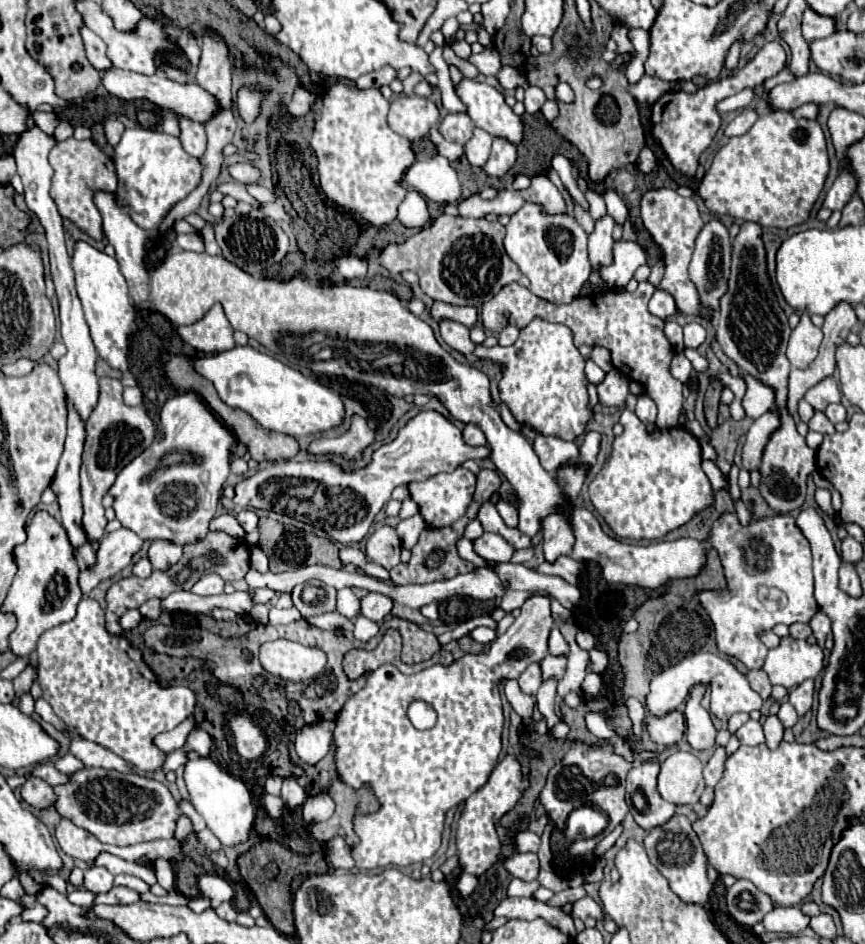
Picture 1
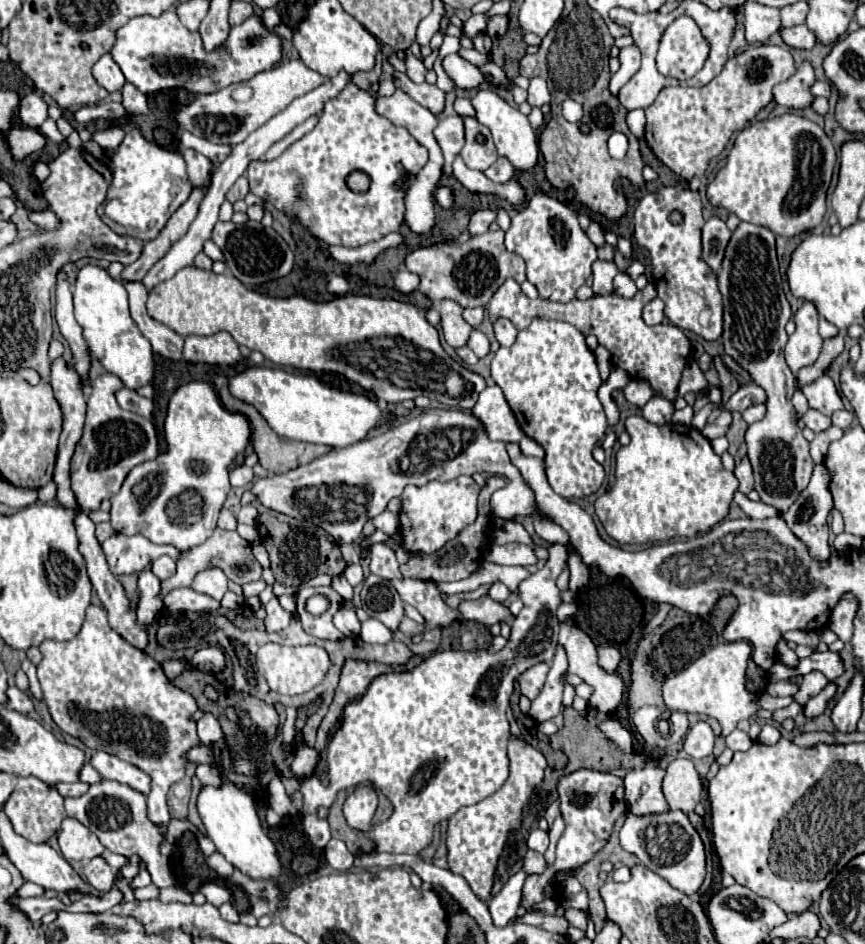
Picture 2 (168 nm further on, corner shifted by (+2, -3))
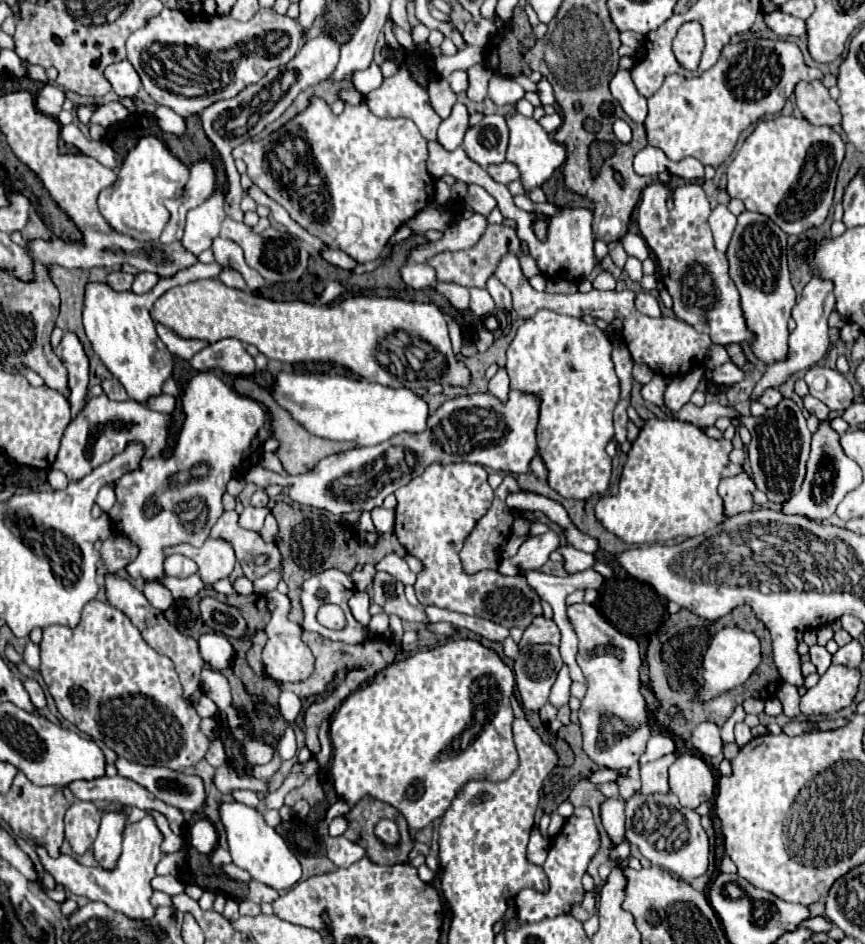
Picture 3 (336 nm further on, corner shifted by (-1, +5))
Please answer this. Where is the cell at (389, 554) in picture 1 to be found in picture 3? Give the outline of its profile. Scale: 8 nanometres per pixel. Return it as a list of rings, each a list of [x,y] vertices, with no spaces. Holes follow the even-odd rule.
[[[394,552],[388,554],[388,556],[384,556],[384,558],[376,564],[376,570],[384,570],[384,572],[396,576],[400,582],[410,584],[410,586],[416,582],[416,574],[408,568],[408,564],[404,562],[404,558],[400,558],[400,556],[394,554]]]

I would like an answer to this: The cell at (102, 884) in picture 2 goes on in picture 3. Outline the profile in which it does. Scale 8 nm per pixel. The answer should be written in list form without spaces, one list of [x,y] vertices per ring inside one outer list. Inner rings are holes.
[[[108,812],[102,816],[102,824],[98,830],[98,838],[92,846],[94,858],[100,868],[112,870],[116,868],[116,862],[122,852],[122,830],[126,826],[126,816],[124,814],[114,814]]]

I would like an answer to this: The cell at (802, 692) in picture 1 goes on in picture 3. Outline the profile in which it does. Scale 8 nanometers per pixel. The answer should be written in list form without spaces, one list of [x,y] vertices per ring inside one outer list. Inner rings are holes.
[[[818,644],[810,646],[810,662],[816,666],[818,676],[822,676],[822,674],[828,670],[828,666],[832,664],[830,658],[832,658],[832,656],[830,656],[830,652],[828,652],[824,646],[818,646]]]

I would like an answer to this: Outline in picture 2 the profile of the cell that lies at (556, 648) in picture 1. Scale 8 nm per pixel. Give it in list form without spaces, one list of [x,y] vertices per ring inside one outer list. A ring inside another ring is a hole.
[[[559,646],[555,652],[555,658],[551,662],[551,670],[545,680],[545,686],[543,686],[541,694],[531,702],[529,716],[535,718],[537,722],[551,720],[563,710],[561,700],[563,700],[563,688],[565,688],[565,684],[563,684],[565,672],[567,672],[567,654]]]

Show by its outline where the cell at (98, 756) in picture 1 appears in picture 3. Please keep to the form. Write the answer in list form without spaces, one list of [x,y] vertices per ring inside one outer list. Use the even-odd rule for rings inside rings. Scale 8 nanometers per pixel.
[[[116,758],[114,764],[120,776],[138,782],[158,800],[180,808],[182,812],[196,812],[204,806],[206,794],[198,776],[186,776],[182,772],[172,772],[160,766],[142,766],[128,762],[126,758]]]

